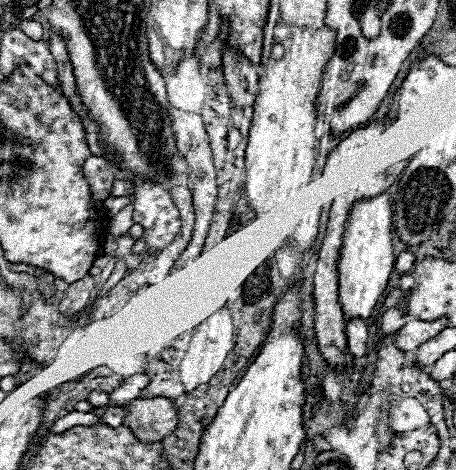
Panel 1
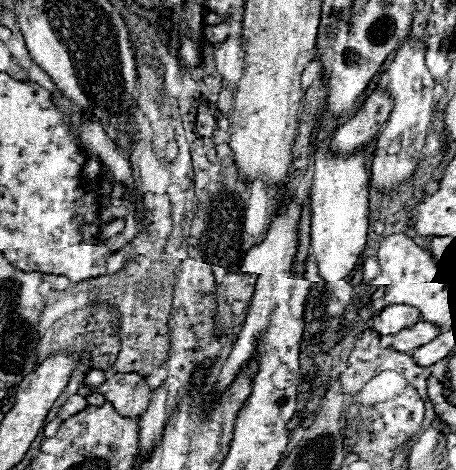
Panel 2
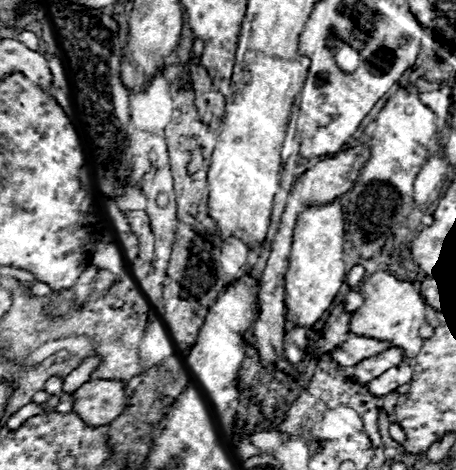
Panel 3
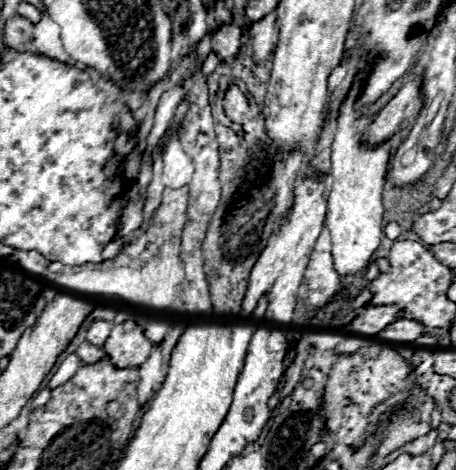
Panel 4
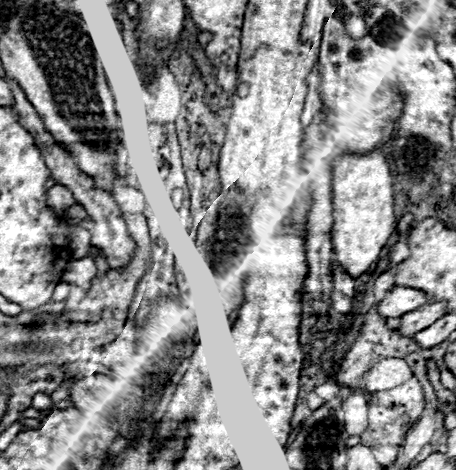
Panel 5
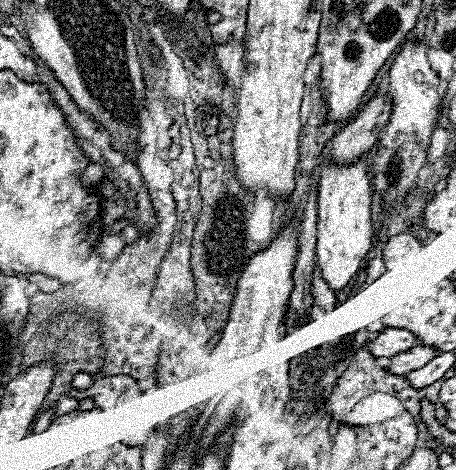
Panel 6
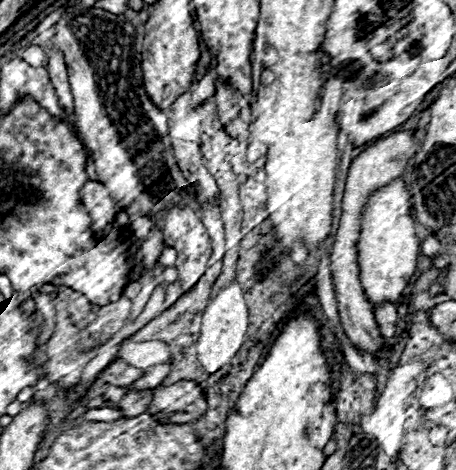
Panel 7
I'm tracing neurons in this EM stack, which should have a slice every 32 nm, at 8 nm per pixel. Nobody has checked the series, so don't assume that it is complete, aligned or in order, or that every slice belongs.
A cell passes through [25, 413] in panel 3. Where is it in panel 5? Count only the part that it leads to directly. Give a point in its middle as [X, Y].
[3, 442]

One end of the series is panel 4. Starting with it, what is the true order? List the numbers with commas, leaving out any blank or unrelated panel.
4, 2, 6, 5, 3, 1, 7

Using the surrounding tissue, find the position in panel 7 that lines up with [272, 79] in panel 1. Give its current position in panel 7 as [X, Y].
[263, 104]

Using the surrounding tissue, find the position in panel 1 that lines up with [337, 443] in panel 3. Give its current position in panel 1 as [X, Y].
[402, 434]

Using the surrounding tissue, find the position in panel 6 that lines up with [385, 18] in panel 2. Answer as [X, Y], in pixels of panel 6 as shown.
[387, 12]

